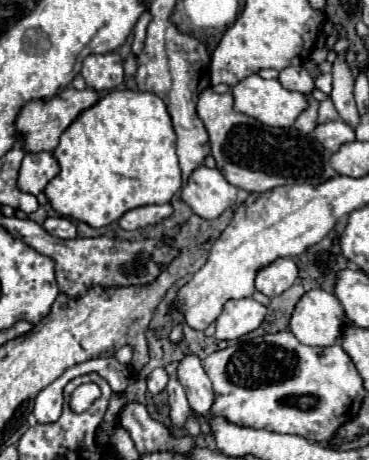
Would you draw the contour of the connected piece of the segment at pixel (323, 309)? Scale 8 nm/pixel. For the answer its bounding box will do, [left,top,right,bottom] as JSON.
[291,290,349,346]

